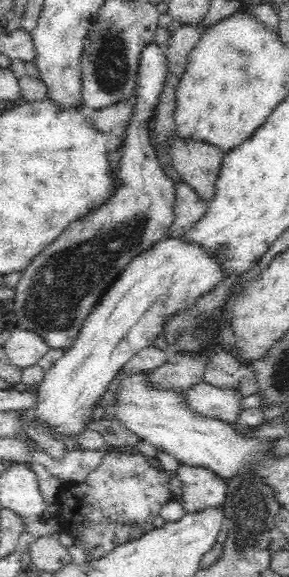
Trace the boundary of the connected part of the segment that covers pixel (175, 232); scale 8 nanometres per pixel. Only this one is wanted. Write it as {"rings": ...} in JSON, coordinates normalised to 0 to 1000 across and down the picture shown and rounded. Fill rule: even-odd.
{"rings":[[[630,310],[602,315],[609,338],[602,383],[578,404],[578,412],[630,412],[630,407],[678,390],[678,383],[692,380],[716,364],[716,354],[706,345]]]}

